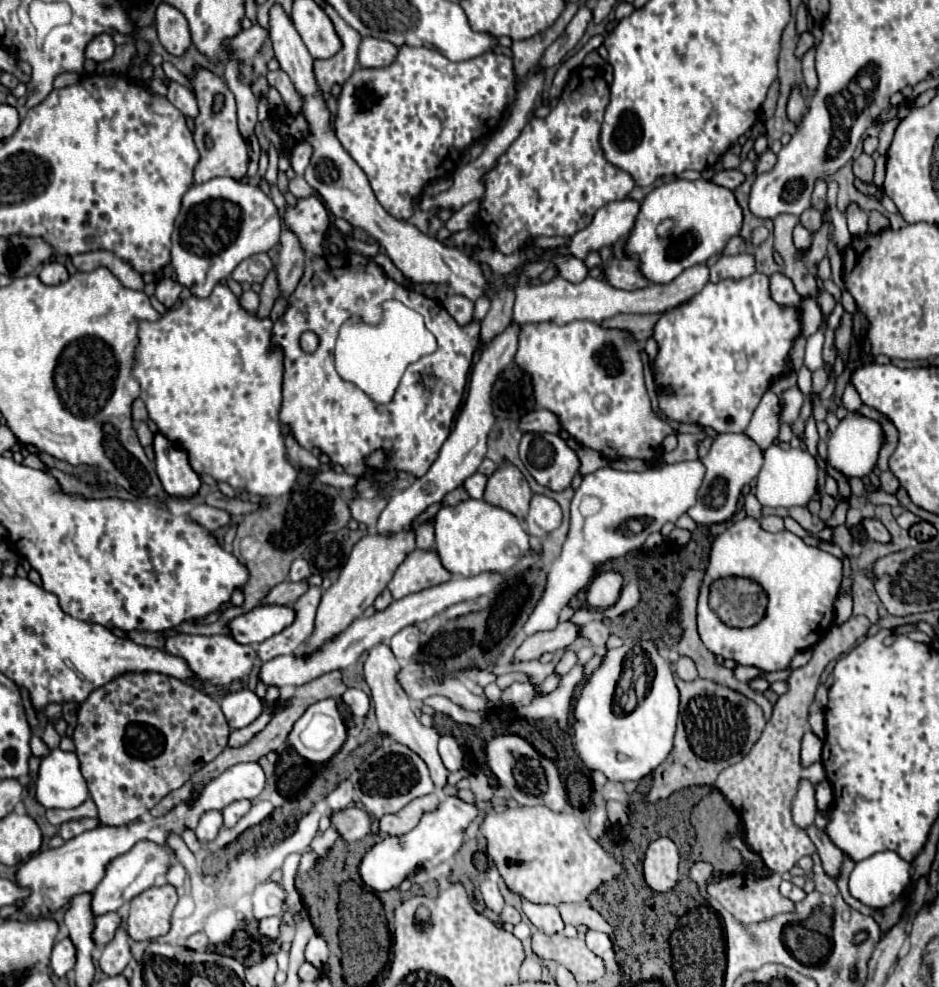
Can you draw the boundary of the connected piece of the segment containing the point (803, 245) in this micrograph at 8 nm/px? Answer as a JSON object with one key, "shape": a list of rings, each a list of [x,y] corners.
{"shape":[[[798,225],[798,227],[794,229],[794,245],[796,245],[798,249],[806,251],[806,249],[810,247],[810,241],[812,241],[810,233],[808,233],[808,231],[806,231],[802,225]]]}

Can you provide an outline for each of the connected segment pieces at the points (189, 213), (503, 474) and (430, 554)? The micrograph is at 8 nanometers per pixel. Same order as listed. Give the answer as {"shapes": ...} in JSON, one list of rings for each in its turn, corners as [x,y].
{"shapes":[[[[216,177],[202,185],[192,185],[190,191],[182,199],[180,213],[174,221],[174,233],[172,233],[172,267],[176,271],[178,283],[190,289],[196,297],[208,297],[216,283],[230,277],[234,267],[256,255],[266,253],[272,249],[280,239],[280,219],[278,211],[272,203],[272,199],[256,185],[248,185],[242,181],[234,181],[228,177]]],[[[504,463],[496,469],[496,473],[488,479],[484,501],[514,513],[518,519],[524,519],[526,509],[530,505],[532,491],[524,479],[524,475],[510,463]]],[[[412,551],[406,561],[396,569],[388,589],[394,599],[402,599],[410,593],[442,585],[442,581],[450,581],[452,575],[442,567],[438,555],[434,551]]]]}

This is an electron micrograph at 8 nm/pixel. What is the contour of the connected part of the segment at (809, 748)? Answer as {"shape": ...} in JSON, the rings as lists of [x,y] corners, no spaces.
{"shape":[[[806,731],[802,737],[802,751],[800,751],[802,767],[810,767],[810,765],[818,763],[820,753],[822,753],[822,741],[812,731]]]}

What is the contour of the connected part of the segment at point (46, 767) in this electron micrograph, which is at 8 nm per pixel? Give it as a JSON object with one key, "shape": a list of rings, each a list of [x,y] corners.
{"shape":[[[52,749],[40,763],[34,785],[36,801],[46,809],[72,809],[88,797],[76,753]]]}

